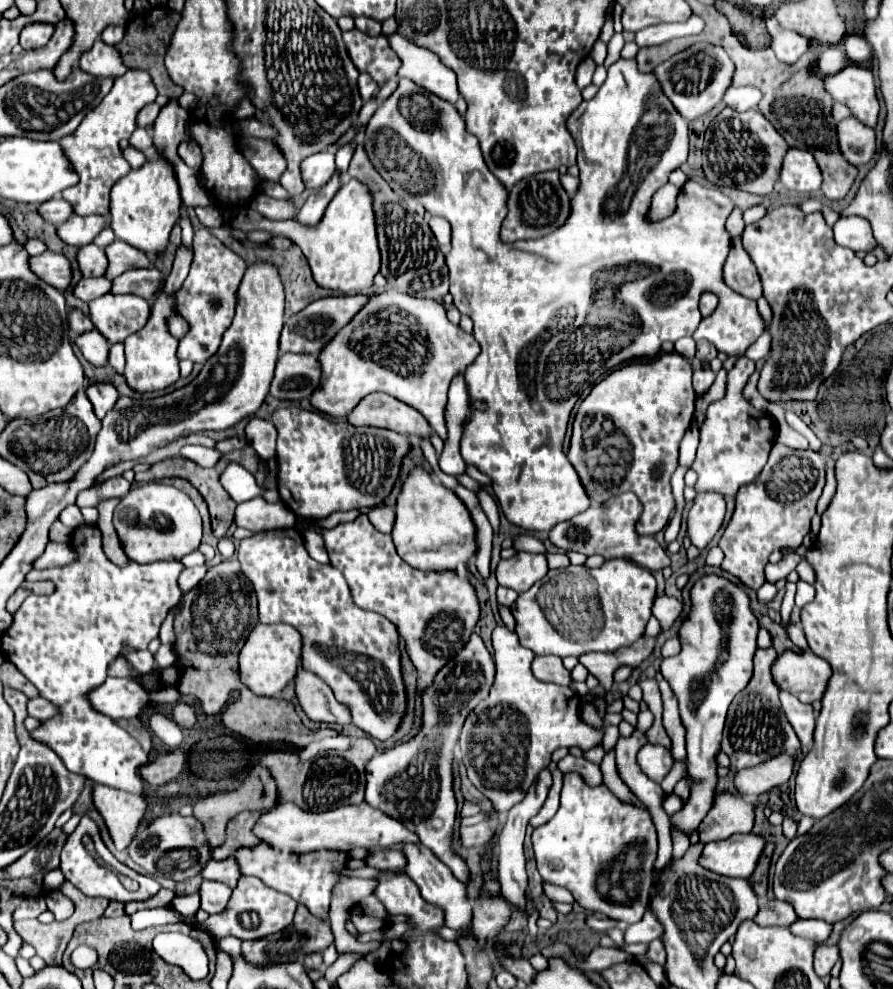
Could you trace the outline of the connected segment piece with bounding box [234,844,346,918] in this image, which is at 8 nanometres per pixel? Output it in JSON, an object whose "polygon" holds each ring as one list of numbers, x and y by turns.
{"polygon":[[258,844,254,848,240,848,234,854,236,862,240,864,240,872,244,876,256,876,268,884,268,888,274,888,282,894,292,896,296,902,302,902,314,916,328,918,328,904,330,904,330,890,340,880,340,876,334,874,334,870,342,868,342,862,346,860,344,852,308,852,308,854,282,854,274,850,268,844]]}

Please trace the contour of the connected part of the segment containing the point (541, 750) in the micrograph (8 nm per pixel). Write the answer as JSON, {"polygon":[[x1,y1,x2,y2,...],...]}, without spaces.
{"polygon":[[496,626,492,644,496,680,488,698,468,714,458,744,470,782,494,802,496,810,508,812,526,796,538,772,550,764,550,756,556,748,578,746,590,750,602,742,604,730,594,730,580,720,578,694,574,694,572,688,550,686,534,678,530,670,534,652,524,648,512,630]]}

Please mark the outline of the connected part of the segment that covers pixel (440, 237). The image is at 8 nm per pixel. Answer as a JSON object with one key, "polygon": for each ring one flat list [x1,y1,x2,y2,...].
{"polygon":[[430,218,430,228,440,244,440,250,444,254,448,254,451,249,451,226,448,224,448,220,444,218]]}

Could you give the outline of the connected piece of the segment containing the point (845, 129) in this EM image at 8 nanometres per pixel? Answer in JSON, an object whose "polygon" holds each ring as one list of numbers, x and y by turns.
{"polygon":[[850,116,838,122,836,134,838,134,840,154,848,158,850,164,862,166,872,158,874,146,876,146,876,134,872,128,864,126,860,120]]}

